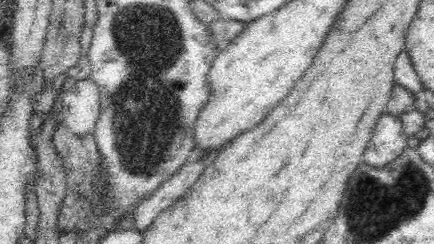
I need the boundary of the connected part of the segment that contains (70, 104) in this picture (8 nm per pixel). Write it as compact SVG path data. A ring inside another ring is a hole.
M91 78L76 81L70 89L60 92L57 109L62 116L62 122L77 136L93 133L97 119L101 112L101 103L98 86Z

